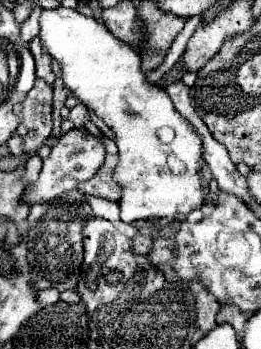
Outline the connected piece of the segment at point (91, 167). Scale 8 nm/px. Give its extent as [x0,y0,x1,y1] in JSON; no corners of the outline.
[24,131,104,207]

